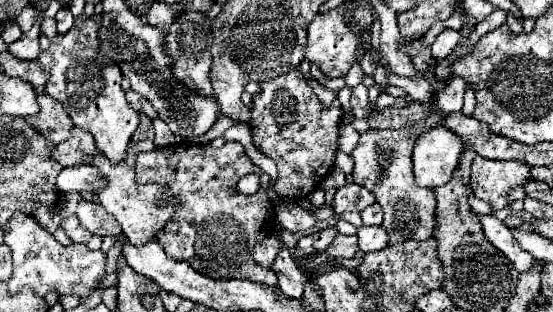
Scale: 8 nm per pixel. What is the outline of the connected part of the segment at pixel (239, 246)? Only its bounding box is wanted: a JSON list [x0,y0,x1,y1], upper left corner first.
[136,142,278,288]

